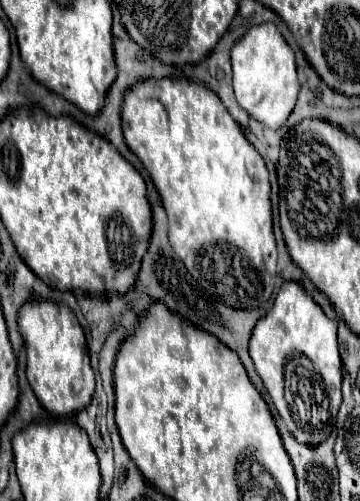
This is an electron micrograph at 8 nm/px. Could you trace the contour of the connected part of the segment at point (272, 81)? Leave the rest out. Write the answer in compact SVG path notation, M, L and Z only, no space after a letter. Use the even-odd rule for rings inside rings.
M260 23L250 27L232 45L232 69L234 69L234 93L244 111L270 129L278 129L290 115L298 97L298 75L294 65L294 53L276 31L274 23Z

